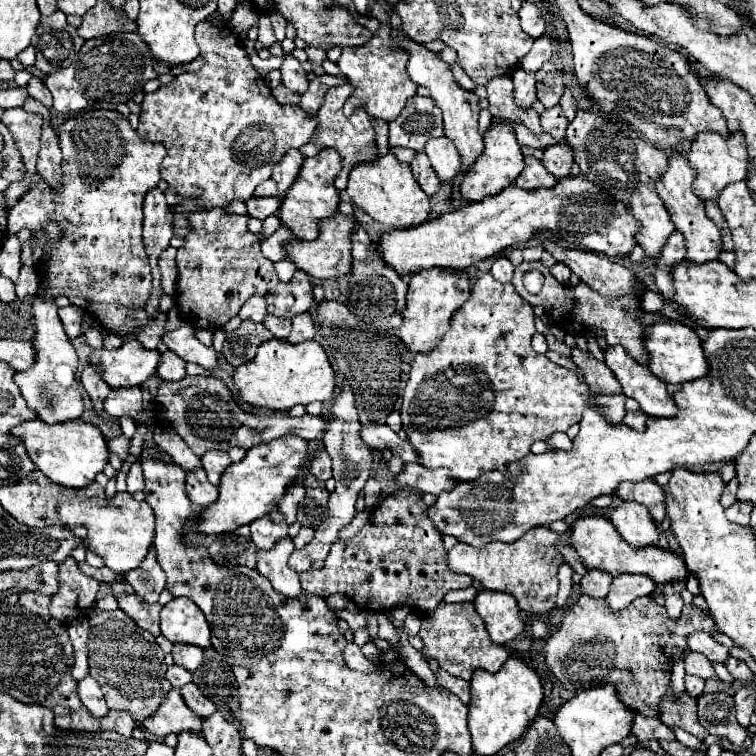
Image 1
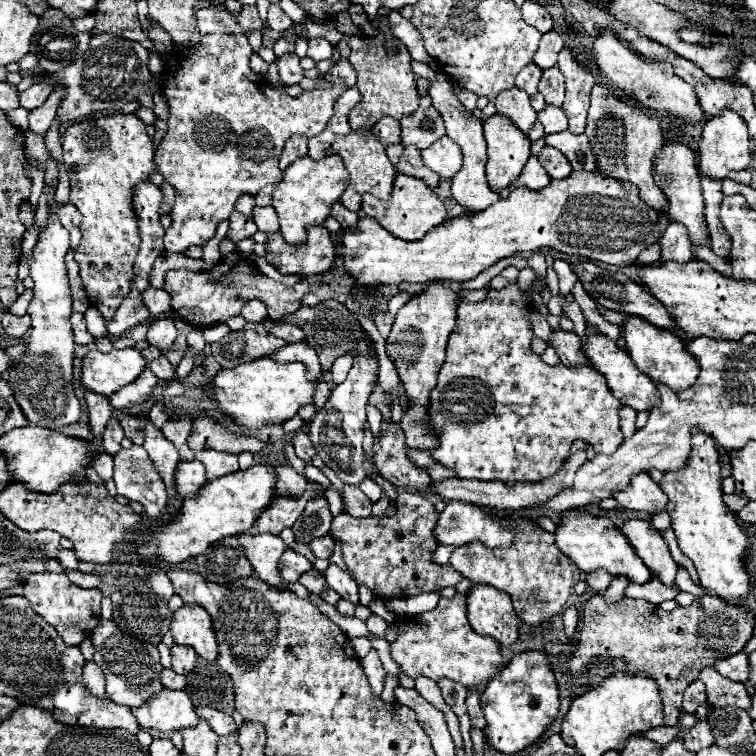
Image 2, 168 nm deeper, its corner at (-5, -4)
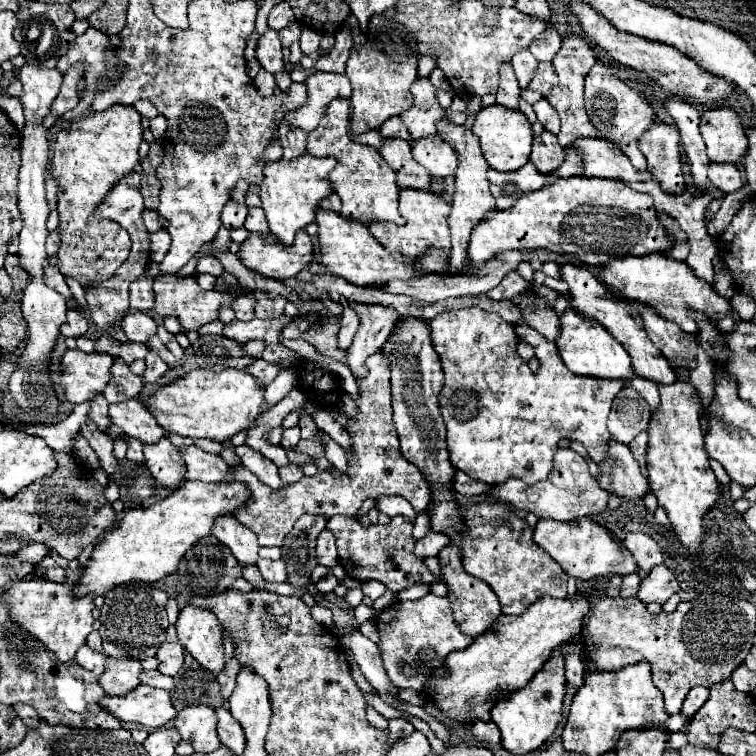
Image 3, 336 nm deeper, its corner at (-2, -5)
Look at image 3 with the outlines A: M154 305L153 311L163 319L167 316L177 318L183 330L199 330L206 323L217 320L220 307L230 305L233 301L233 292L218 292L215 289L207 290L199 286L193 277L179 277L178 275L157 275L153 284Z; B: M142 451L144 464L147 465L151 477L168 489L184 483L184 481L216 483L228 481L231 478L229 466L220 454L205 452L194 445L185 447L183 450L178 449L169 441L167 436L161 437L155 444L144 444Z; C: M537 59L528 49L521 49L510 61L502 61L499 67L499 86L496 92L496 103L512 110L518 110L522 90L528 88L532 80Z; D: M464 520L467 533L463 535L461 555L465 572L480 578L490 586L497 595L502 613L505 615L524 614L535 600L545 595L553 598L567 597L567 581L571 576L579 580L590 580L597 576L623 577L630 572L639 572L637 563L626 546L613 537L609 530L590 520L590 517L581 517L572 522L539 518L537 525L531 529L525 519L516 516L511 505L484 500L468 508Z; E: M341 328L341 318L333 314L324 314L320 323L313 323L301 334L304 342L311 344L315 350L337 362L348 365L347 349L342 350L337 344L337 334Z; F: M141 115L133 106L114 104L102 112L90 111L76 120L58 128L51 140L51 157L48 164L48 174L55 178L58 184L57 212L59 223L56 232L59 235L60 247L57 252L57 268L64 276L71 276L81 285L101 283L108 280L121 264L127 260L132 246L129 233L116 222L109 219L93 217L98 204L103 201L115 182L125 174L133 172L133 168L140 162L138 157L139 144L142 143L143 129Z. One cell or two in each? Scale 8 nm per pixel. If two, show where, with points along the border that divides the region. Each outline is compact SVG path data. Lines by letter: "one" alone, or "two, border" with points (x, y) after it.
A: one
B: two, border (181, 450), (181, 458), (185, 466), (181, 477), (184, 480)
C: two, border (510, 61), (514, 76), (522, 89)
D: two, border (533, 529), (531, 533), (532, 539), (568, 576)
E: one
F: one

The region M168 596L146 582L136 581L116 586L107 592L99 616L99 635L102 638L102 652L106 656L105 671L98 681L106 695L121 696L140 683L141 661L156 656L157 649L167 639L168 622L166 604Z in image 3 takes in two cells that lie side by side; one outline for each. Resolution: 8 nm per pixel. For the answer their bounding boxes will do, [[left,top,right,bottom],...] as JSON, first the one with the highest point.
[[99,581,168,660],[98,657,143,696]]

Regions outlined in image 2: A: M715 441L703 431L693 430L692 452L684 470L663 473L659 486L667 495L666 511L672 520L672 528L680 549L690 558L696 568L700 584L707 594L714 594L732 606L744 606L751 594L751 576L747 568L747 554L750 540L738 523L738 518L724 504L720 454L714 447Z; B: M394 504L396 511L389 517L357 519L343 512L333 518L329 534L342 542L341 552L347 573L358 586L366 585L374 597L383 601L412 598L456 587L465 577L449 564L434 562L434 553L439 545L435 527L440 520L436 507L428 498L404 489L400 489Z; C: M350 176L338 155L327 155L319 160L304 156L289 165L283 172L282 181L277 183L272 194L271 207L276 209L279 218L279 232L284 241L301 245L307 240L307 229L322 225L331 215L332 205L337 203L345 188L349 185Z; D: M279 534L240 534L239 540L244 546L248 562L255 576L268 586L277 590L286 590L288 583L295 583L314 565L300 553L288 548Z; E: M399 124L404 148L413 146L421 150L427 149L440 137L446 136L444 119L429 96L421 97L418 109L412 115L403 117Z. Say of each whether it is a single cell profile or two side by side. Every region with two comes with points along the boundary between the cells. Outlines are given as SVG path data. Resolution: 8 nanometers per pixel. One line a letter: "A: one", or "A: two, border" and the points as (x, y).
A: one
B: one
C: one
D: two, border (288, 548), (278, 562), (279, 573), (287, 583)
E: one

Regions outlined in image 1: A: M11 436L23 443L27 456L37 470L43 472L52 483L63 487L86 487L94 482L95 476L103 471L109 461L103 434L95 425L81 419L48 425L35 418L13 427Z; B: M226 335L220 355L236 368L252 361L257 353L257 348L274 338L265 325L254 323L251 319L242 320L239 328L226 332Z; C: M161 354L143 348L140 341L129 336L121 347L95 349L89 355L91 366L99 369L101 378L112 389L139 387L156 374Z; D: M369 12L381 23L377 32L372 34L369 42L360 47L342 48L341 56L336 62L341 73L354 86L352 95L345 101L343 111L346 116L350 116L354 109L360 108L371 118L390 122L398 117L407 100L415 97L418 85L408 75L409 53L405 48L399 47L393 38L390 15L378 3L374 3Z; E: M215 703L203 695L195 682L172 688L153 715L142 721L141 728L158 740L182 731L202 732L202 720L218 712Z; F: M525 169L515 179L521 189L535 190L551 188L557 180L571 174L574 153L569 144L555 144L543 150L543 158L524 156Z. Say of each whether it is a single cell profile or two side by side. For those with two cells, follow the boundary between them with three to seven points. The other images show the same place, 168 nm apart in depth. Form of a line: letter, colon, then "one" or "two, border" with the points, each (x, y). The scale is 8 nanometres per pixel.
A: one
B: one
C: one
D: one
E: two, border (180, 688), (179, 690), (184, 702), (202, 719)
F: two, border (541, 160), (542, 164), (558, 179)

